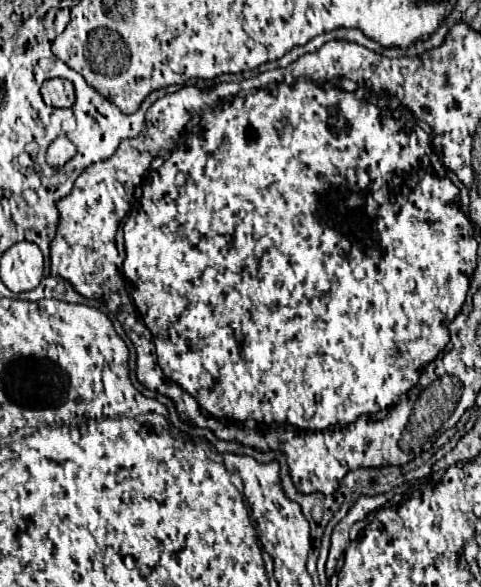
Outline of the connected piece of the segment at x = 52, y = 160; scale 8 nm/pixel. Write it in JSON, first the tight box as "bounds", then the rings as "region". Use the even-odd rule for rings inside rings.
{"bounds":[47,135,77,165],"region":[[[59,135],[51,145],[49,145],[49,149],[47,149],[47,163],[49,165],[63,165],[63,163],[67,163],[73,155],[77,153],[77,149],[75,149],[75,145],[65,137],[65,135]]]}

